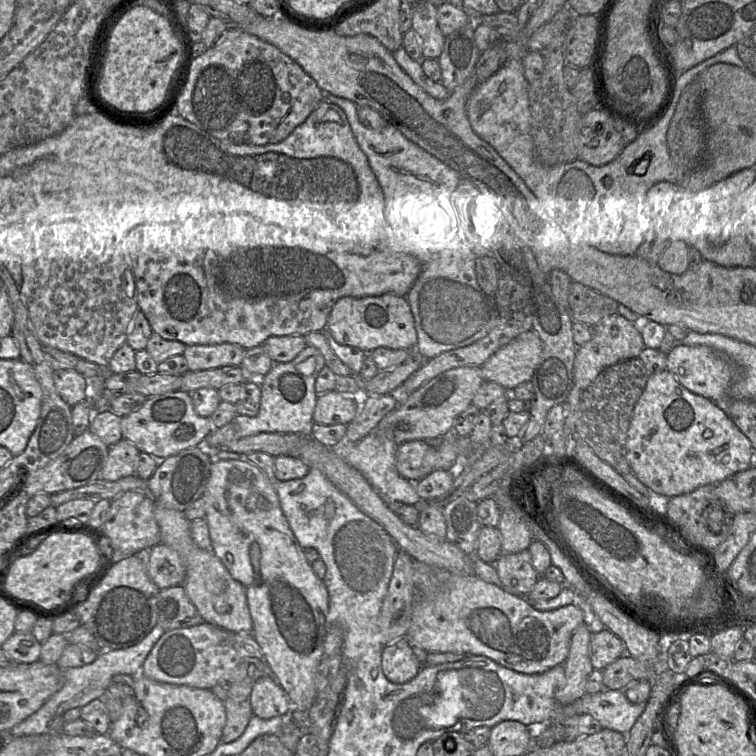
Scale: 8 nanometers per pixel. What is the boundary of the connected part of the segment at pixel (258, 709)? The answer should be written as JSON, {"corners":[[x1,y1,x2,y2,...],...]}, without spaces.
{"corners":[[273,676,257,680,251,691,253,715,262,719,288,716,292,710,290,700]]}

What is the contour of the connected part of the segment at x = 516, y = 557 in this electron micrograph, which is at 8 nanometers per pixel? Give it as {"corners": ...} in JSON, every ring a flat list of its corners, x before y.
{"corners":[[528,549,501,554,493,565,502,582,502,589,516,596,527,596,541,577,532,565]]}

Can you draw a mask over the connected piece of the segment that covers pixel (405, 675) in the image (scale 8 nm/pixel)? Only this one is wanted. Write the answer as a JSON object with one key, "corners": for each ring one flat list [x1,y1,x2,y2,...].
{"corners":[[399,638,384,646,381,667,391,683,404,684,410,681,419,673,421,666,407,638]]}

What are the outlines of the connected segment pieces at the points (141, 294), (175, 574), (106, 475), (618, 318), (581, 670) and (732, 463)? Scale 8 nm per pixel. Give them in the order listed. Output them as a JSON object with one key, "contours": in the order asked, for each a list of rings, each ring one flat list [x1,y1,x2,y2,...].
{"contours":[[[245,213,204,215,175,223,141,224,129,231,123,238,122,251,128,260,135,280,138,310,144,314,154,333,163,339,181,342,185,346,231,343,247,350,261,346,271,336,298,335,304,337,310,332,324,332,332,308,340,298,379,297,384,294,406,297,421,271,418,258,401,249,399,245,395,244,392,237,377,242,338,242,299,230,265,224]],[[163,543,151,549,143,549,138,554,146,563,150,579,161,590,179,586,185,580,186,570,179,554]],[[121,439,109,447,108,456,101,470,100,479,117,481,135,475,140,451,132,443]],[[617,313,604,318,592,329,592,339,577,348,573,365,573,385,580,390,590,386,604,369,621,361,638,358,645,348,640,326]],[[587,621,579,625,571,638,570,650,564,662,565,685,555,694,556,700,568,705,583,697,588,678,593,671,590,657,592,626]],[[668,370,649,376,633,409,626,449,631,472,649,489,667,497,688,494,707,484,719,484,750,468,754,453,749,439,716,403,687,390]]]}

